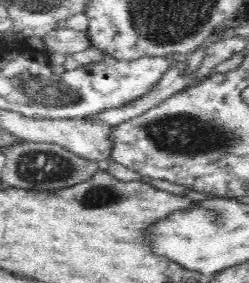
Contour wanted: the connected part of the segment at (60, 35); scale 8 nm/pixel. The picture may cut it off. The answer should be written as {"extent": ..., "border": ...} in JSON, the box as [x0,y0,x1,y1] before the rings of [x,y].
{"extent":[42,27,91,60],"border":[[[67,27],[63,29],[55,28],[43,35],[42,38],[47,51],[56,60],[60,60],[70,53],[85,51],[91,44],[87,31],[77,31]]]}

